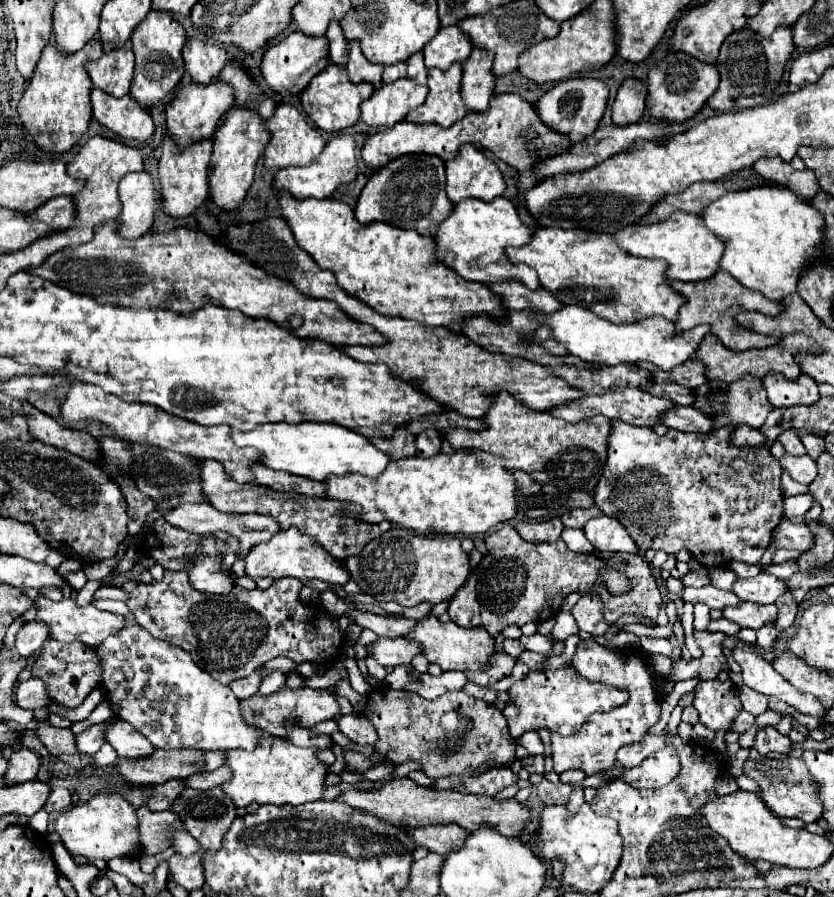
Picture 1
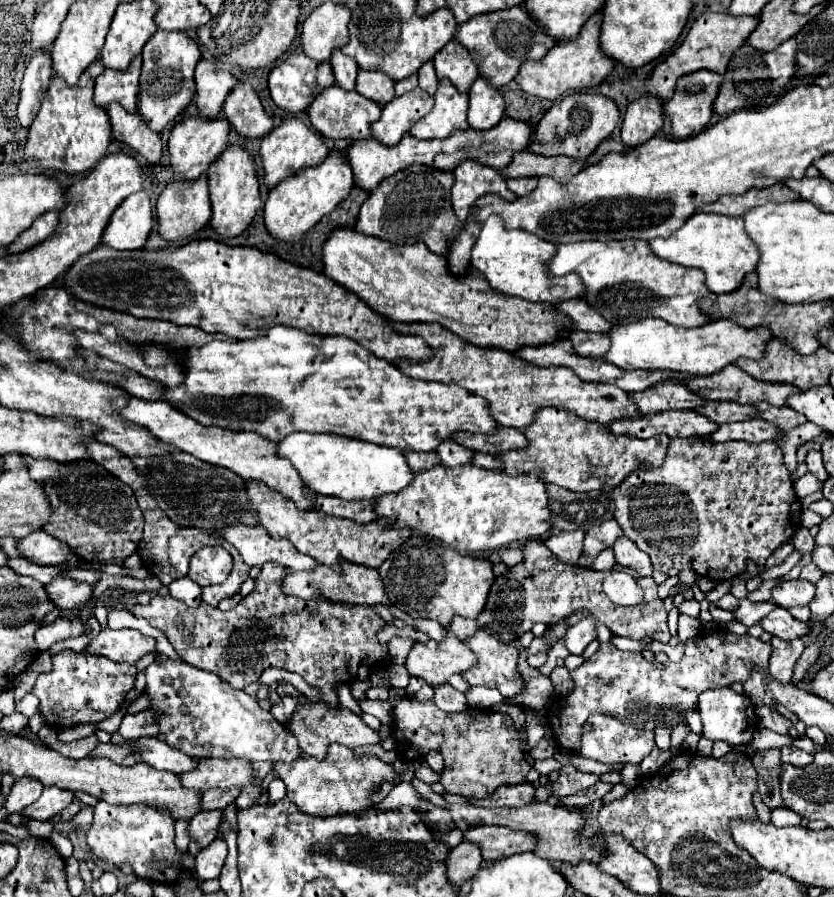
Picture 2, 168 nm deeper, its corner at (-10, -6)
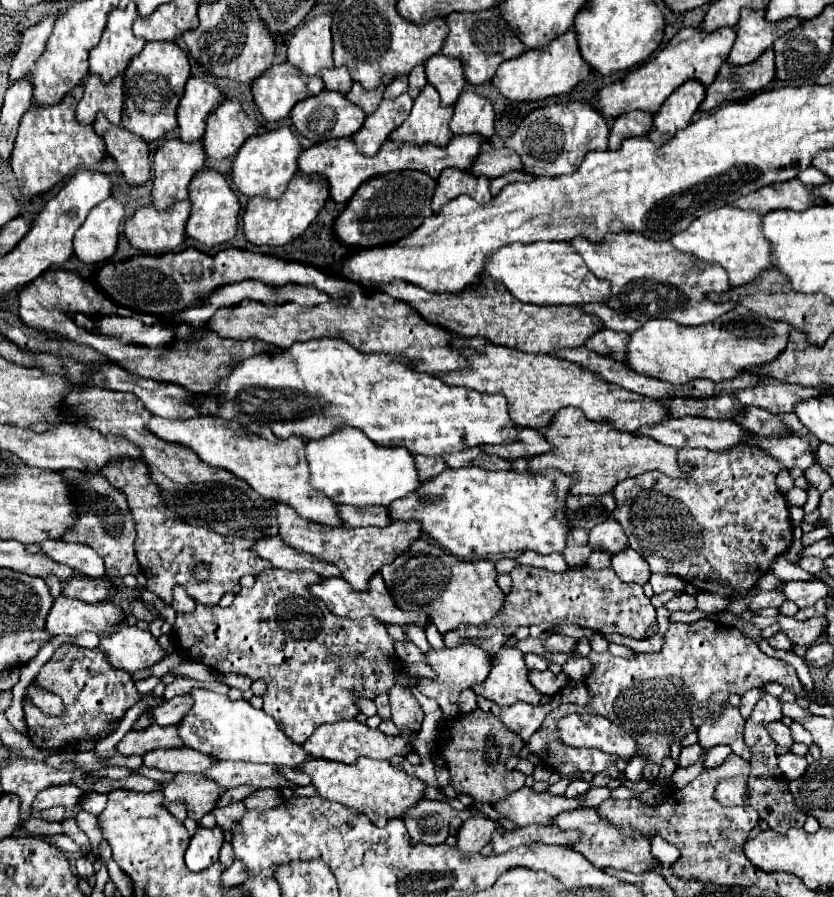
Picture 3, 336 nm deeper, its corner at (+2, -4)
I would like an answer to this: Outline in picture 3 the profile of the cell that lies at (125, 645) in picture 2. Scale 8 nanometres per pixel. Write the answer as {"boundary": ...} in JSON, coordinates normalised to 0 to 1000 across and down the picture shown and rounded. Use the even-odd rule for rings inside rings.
{"boundary":[[[157,697],[121,710],[119,726],[126,728],[135,744],[150,746],[152,750],[181,744],[195,735],[195,724],[188,719],[188,712],[179,703]]]}

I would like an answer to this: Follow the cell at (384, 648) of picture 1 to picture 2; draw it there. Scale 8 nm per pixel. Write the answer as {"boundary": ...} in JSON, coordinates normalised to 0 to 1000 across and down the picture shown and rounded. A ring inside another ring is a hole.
{"boundary":[[[536,706],[534,715],[498,717],[488,731],[488,746],[493,753],[505,755],[517,766],[538,761],[541,753],[553,753],[572,739],[565,724],[550,715],[543,706]]]}

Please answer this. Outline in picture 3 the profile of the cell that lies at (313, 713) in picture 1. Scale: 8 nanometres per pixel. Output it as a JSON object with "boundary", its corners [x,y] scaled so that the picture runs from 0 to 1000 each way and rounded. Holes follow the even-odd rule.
{"boundary":[[[426,802],[421,804],[404,804],[397,808],[385,808],[366,828],[363,835],[373,844],[394,846],[394,848],[409,848],[409,851],[426,851],[428,844],[452,844],[452,846],[466,846],[471,842],[488,842],[493,837],[493,828],[488,822],[464,822],[454,813],[442,813],[438,806],[430,806]]]}

